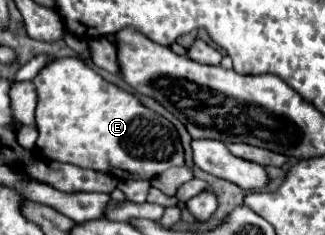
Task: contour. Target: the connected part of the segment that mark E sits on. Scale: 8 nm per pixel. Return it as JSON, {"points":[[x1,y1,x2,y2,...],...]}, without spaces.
{"points":[[54,59,34,77,34,85,38,91,36,125,40,137,36,147,40,155,104,173,122,169,134,179,154,179,170,165,184,163,176,127,144,107,132,93,104,81,82,59]]}

